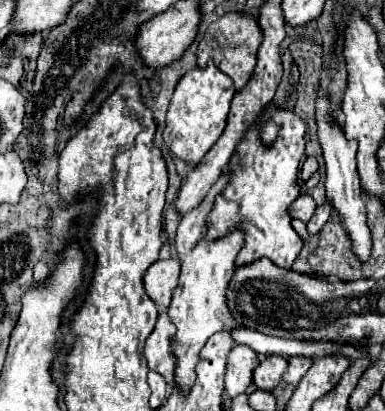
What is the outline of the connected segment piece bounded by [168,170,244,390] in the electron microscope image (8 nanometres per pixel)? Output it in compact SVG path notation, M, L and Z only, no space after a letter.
M224 170L218 182L212 186L208 196L188 214L184 214L178 234L176 234L176 252L182 264L180 284L174 290L172 302L168 306L168 316L176 326L174 336L174 354L176 354L176 378L174 382L182 390L190 390L192 382L196 380L196 364L200 362L200 350L206 346L208 338L220 330L224 330L230 322L230 310L226 306L226 286L234 274L236 256L244 246L244 232L234 228L228 234L210 240L206 236L206 216L212 212L212 206L216 202L216 194L224 192L224 186L228 186L232 176L232 170Z

